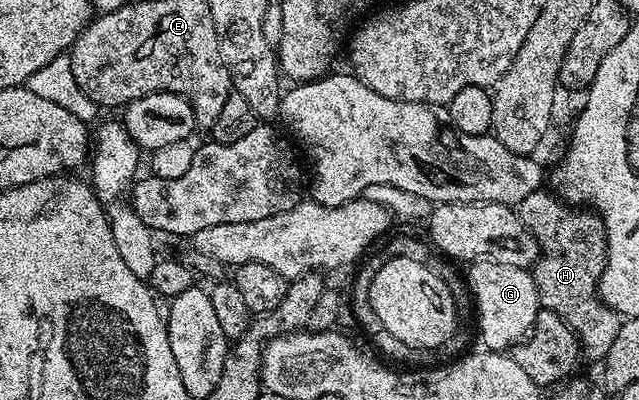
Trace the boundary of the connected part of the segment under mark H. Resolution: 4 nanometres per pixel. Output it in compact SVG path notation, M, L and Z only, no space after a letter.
M545 190L527 193L515 207L537 242L539 254L531 268L537 296L544 310L556 313L573 330L584 358L604 360L623 322L622 316L603 302L597 289L607 261L605 226L592 210L578 209L552 190Z

